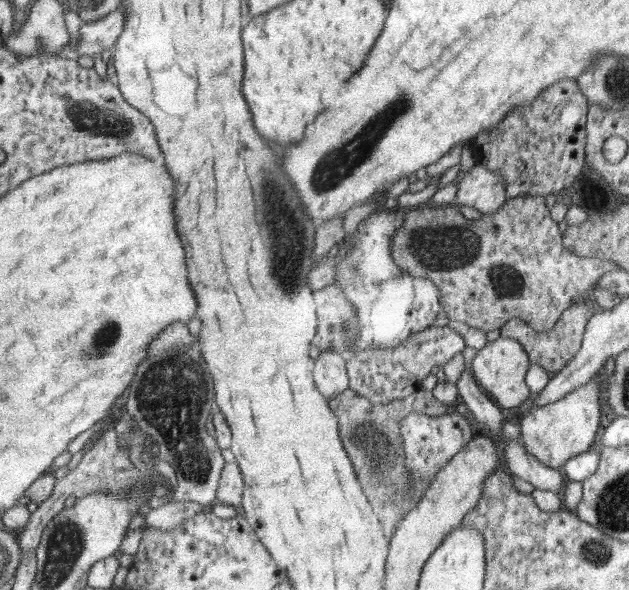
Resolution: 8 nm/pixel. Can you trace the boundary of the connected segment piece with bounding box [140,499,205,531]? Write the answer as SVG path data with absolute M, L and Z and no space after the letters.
M175 499L157 508L152 508L144 518L144 527L140 531L151 528L169 531L183 523L183 521L201 513L205 507L195 501L177 501Z

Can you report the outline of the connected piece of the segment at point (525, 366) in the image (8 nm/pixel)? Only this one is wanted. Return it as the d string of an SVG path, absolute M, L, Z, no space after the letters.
M500 336L495 341L487 342L482 349L478 349L472 363L473 374L478 380L478 383L486 392L491 393L491 398L503 408L517 408L517 406L521 406L527 398L533 396L526 381L530 368L530 356L529 353L523 349L523 346L515 339Z

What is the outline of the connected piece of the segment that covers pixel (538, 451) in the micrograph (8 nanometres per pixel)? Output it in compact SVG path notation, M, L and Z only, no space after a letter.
M591 382L558 402L534 408L523 416L520 437L527 450L548 467L561 469L567 461L589 452L601 430L601 388Z

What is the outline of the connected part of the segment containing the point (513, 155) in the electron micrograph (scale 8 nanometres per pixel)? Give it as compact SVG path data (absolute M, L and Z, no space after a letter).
M565 78L559 80L552 87L541 91L539 97L535 97L527 105L517 105L504 120L492 130L485 130L476 136L470 146L472 156L476 163L485 165L493 172L498 172L506 178L509 198L517 198L523 195L543 196L555 195L561 198L561 190L571 186L577 177L581 176L581 170L585 166L587 151L587 122L590 112L590 103L583 93L578 79Z

